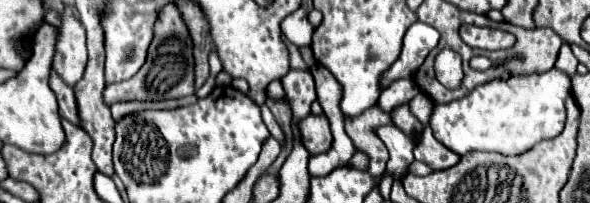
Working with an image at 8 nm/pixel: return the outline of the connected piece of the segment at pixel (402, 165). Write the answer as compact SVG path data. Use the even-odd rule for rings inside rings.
M383 126L377 130L377 136L387 142L389 148L389 160L386 170L392 175L393 180L401 180L409 166L414 161L413 140L407 138L399 128L395 126Z

